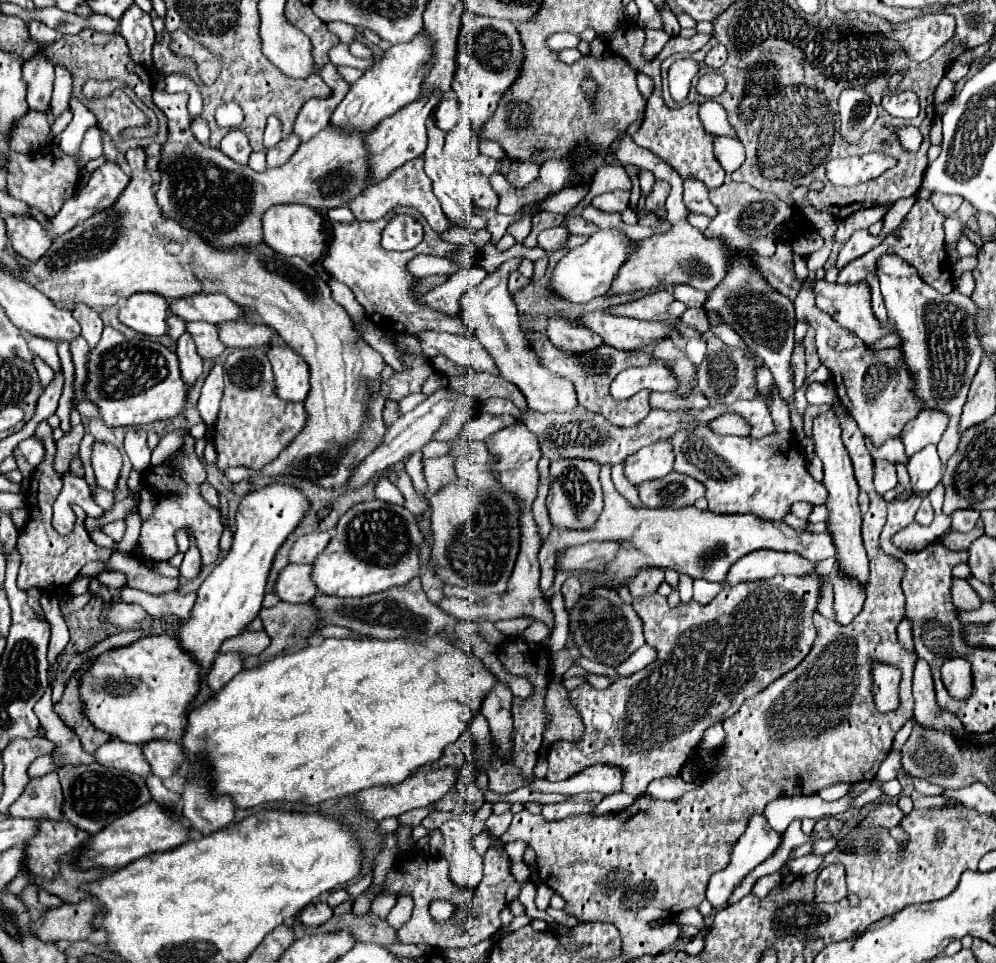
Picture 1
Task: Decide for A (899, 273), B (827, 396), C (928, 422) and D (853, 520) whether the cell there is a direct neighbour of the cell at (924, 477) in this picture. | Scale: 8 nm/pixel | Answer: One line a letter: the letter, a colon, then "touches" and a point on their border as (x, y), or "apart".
A: touches (938, 456)
B: apart
C: touches (922, 449)
D: apart

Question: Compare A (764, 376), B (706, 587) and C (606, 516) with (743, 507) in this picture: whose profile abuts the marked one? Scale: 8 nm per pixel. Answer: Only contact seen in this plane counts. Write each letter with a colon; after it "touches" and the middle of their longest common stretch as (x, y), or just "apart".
A: touches (768, 392)
B: apart
C: touches (744, 513)

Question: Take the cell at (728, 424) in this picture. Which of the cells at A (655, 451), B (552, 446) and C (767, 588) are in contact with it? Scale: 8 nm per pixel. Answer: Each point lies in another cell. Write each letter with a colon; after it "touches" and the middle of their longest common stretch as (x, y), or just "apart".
A: apart
B: touches (735, 414)
C: apart

